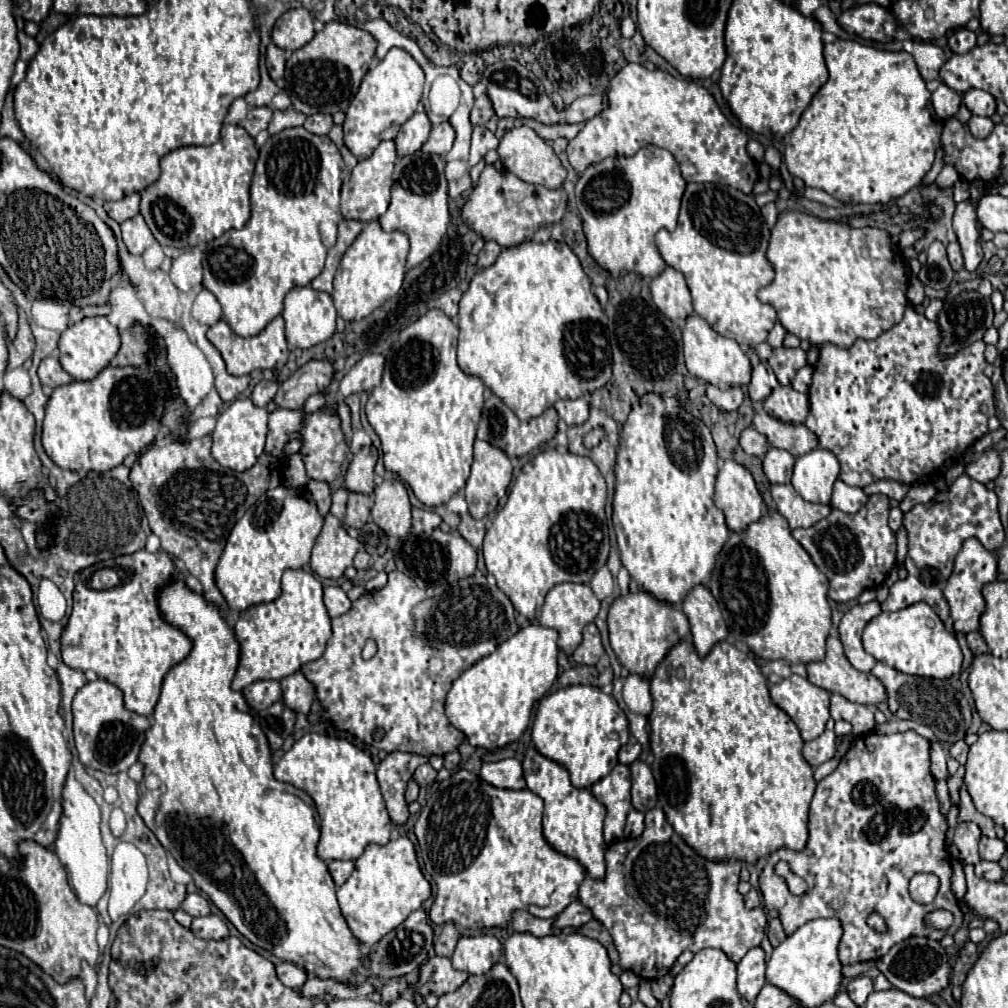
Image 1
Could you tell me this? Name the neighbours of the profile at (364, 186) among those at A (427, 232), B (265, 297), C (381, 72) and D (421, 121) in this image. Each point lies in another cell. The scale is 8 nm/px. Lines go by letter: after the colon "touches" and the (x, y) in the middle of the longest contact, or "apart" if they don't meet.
A: touches (390, 189)
B: touches (339, 208)
C: touches (376, 147)
D: touches (395, 148)

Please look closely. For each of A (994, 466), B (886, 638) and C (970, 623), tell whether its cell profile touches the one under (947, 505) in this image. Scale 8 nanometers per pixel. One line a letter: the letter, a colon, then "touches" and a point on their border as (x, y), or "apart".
A: touches (974, 479)
B: touches (915, 603)
C: touches (953, 567)

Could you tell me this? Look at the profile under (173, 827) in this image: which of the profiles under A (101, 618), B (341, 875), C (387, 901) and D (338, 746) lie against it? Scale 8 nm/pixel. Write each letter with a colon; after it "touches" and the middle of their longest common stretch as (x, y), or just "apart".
A: touches (174, 627)
B: touches (330, 875)
C: touches (346, 920)
D: touches (314, 805)

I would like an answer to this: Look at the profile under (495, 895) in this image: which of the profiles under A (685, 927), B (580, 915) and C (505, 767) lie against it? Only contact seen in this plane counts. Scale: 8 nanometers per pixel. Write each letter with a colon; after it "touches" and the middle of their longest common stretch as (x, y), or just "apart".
A: touches (578, 888)
B: touches (565, 907)
C: touches (498, 787)

